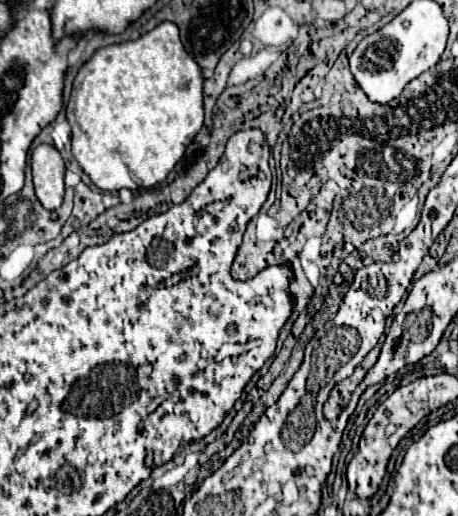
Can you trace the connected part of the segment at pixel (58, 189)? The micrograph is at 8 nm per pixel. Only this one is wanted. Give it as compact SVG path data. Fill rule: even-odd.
M38 145L32 153L36 197L46 209L58 209L64 197L64 159L52 145Z

